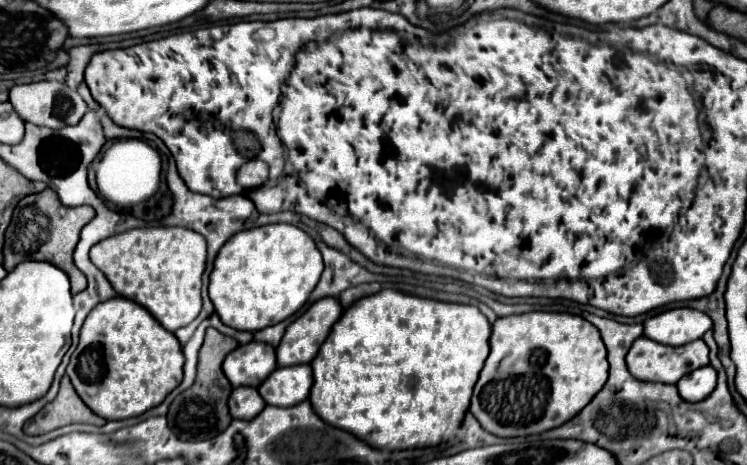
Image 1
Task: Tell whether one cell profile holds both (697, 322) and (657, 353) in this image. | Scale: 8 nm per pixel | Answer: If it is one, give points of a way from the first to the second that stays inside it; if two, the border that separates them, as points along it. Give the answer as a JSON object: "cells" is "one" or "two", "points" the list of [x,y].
{"cells":"two","points":[[643,335],[647,336],[650,340],[654,340],[654,342],[673,347],[680,347],[684,344],[692,343],[694,340],[702,339]]}

